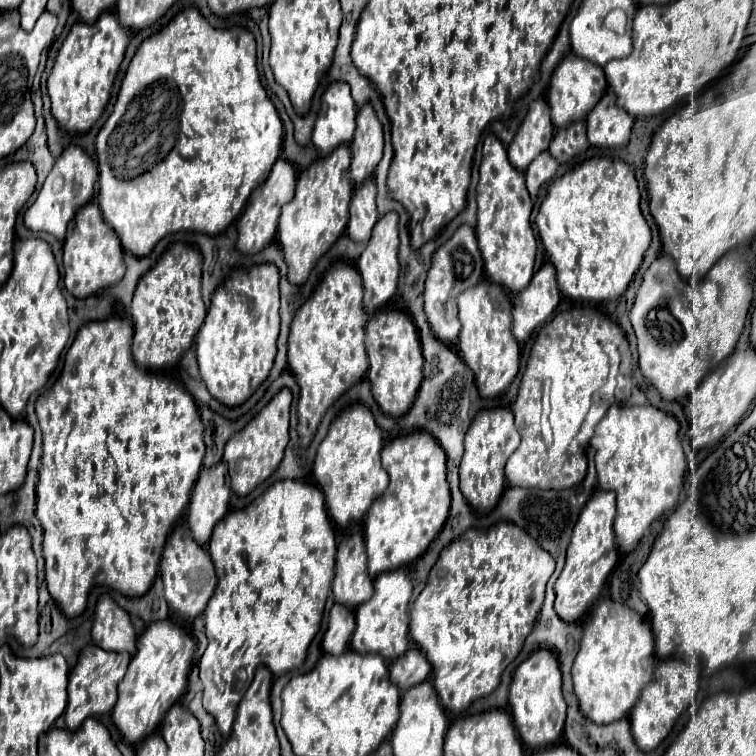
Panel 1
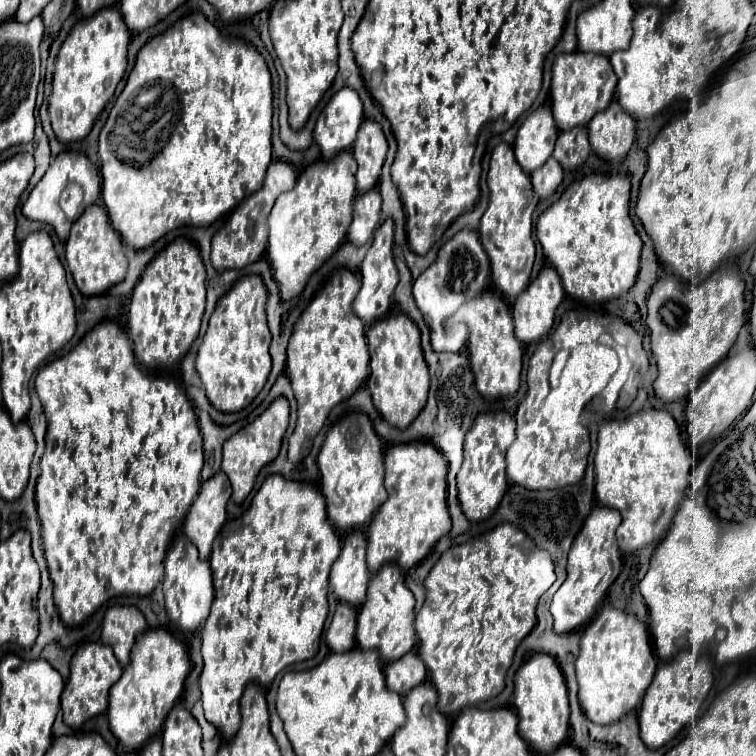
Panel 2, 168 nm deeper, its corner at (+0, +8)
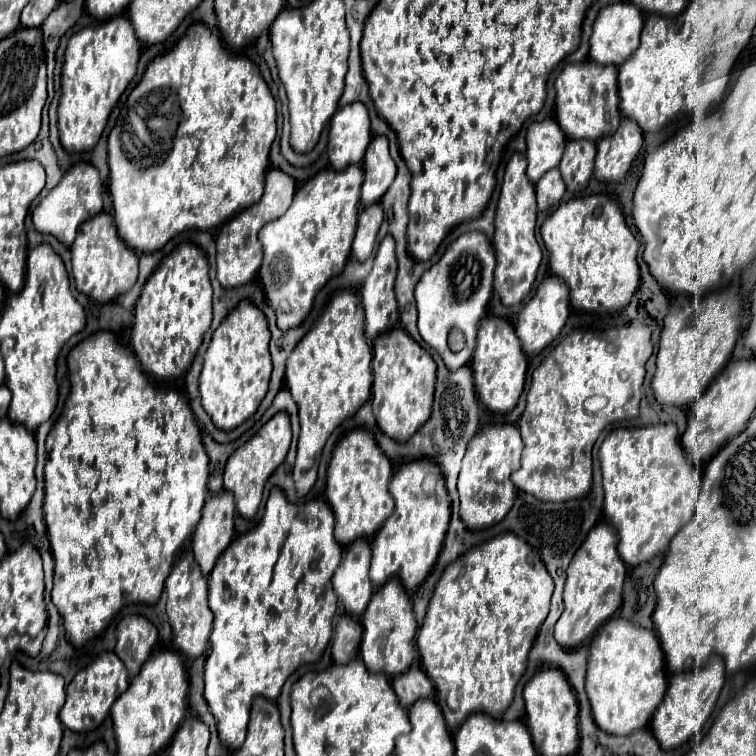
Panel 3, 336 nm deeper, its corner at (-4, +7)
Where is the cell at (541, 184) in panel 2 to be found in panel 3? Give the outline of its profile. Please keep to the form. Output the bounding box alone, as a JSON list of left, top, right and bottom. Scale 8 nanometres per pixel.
[536,168,566,210]

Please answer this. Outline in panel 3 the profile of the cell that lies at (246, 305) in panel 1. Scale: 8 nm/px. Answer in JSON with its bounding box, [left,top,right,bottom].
[200,300,272,430]

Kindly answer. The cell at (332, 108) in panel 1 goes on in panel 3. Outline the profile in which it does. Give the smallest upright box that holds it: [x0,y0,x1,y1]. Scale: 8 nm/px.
[328,102,370,170]

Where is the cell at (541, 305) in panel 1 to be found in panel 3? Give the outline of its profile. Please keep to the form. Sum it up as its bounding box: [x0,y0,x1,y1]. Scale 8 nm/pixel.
[514,276,570,354]

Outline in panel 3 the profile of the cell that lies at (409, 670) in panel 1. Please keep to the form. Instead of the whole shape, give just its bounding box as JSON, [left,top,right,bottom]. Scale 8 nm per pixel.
[392,668,434,708]

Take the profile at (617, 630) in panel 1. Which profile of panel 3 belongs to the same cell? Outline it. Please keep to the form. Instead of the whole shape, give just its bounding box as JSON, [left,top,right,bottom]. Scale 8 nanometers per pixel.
[586,611,666,736]

